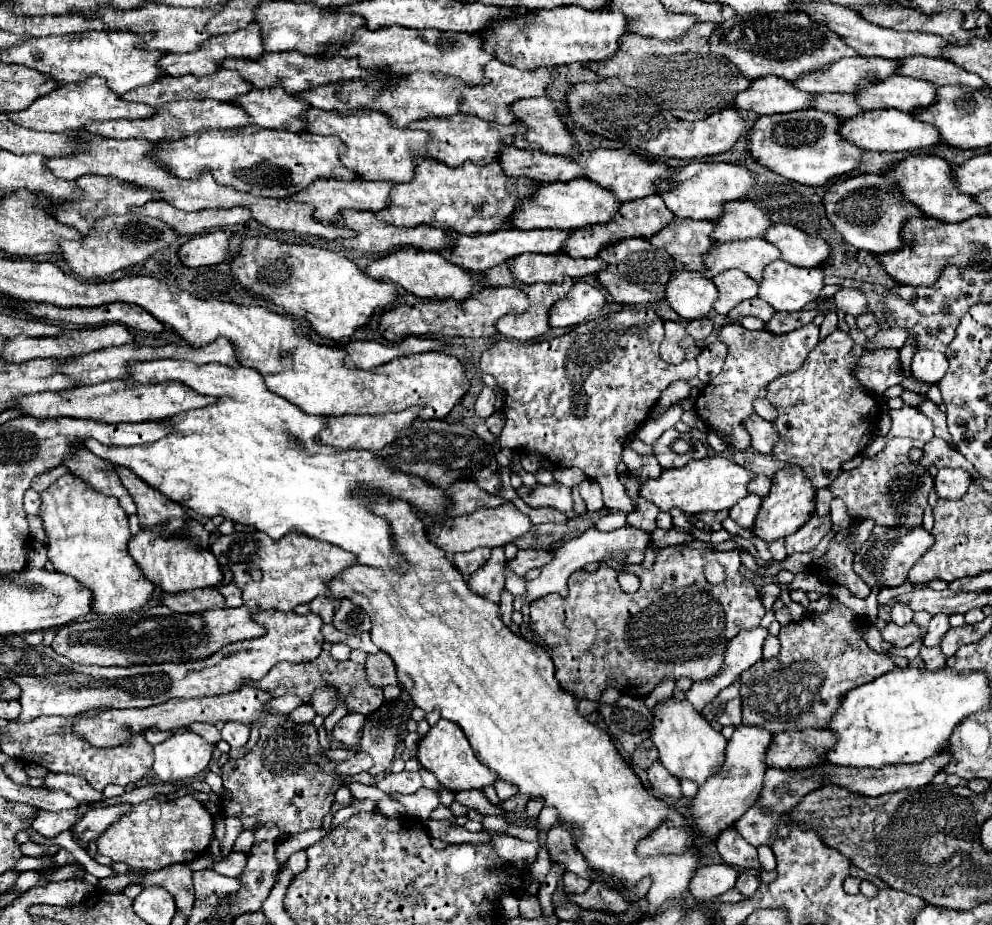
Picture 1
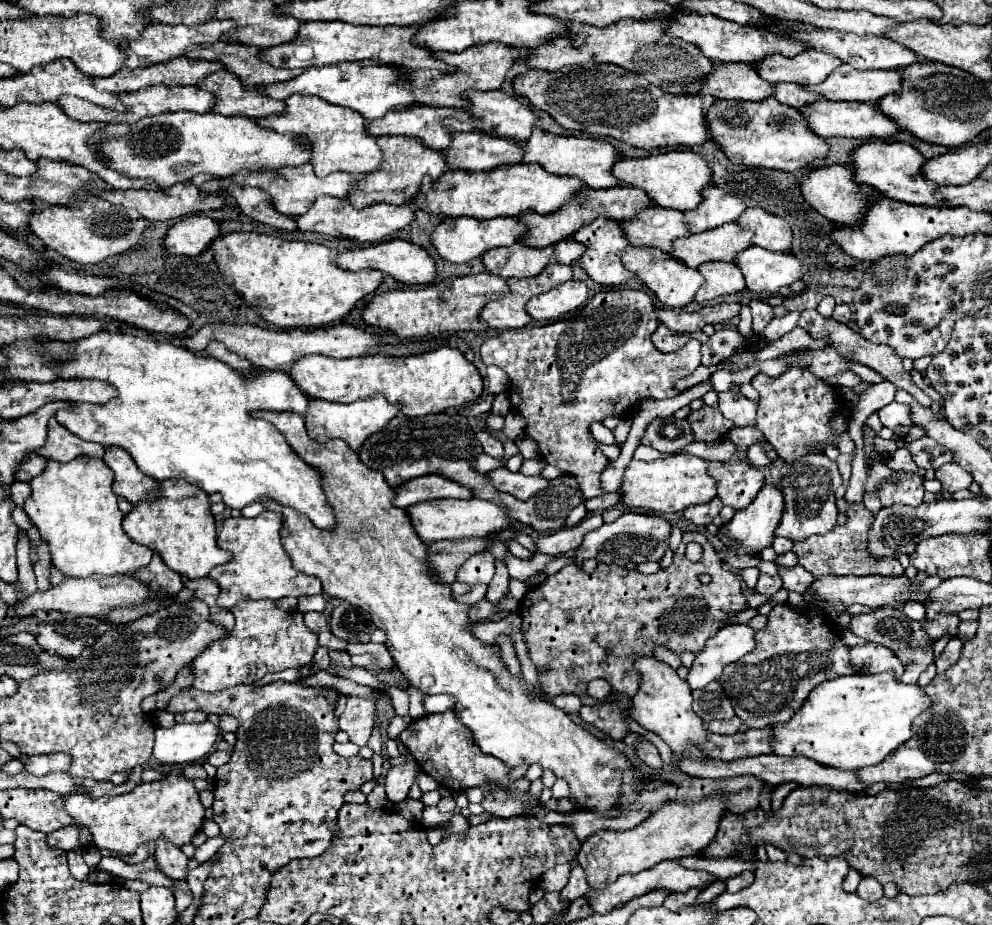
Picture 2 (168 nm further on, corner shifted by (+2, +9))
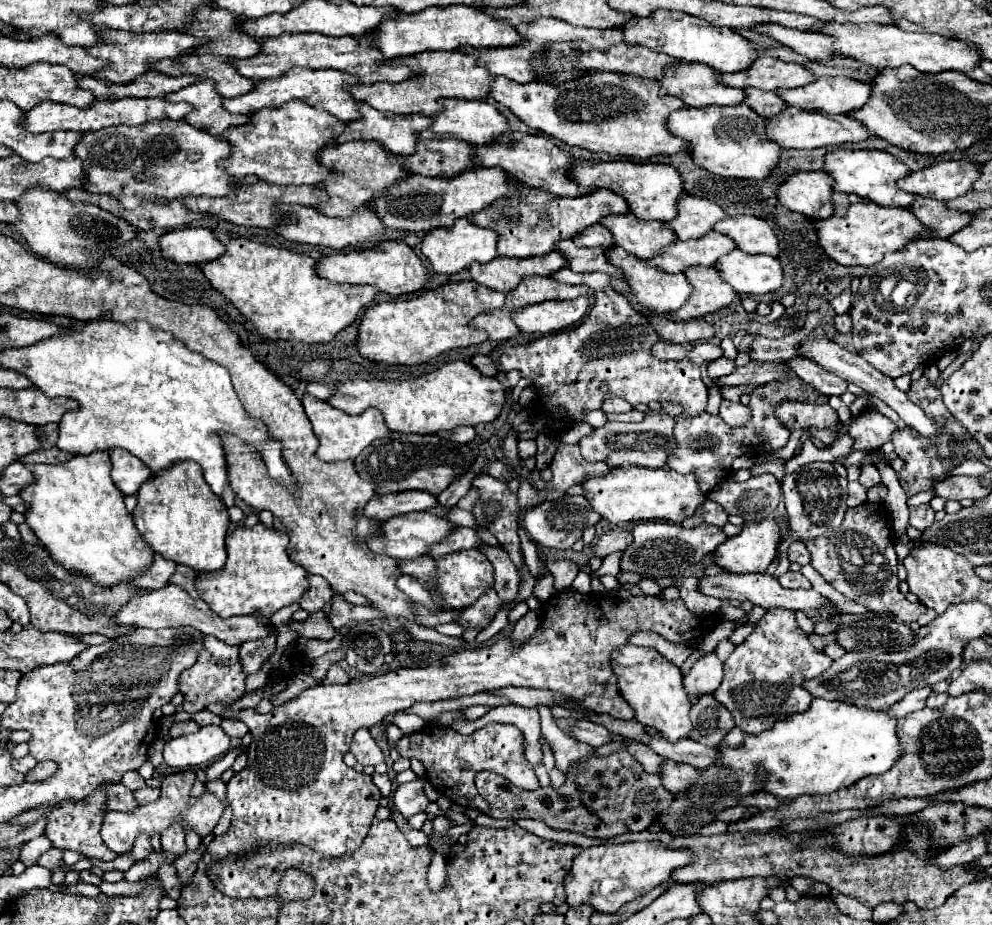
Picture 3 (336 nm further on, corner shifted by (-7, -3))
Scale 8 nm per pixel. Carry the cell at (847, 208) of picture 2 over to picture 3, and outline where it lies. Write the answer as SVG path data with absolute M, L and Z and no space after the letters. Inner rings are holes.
M795 172L781 188L779 202L793 210L801 212L813 220L829 218L833 214L833 178L821 172Z

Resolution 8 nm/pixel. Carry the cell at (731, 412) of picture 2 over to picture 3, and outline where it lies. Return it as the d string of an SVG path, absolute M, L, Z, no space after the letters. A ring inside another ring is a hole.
M721 402L719 416L729 424L729 426L739 426L749 422L749 406L743 406L741 402Z

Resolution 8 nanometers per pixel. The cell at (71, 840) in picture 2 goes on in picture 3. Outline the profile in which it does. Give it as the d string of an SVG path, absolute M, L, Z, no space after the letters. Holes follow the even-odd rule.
M49 848L49 852L45 852L41 858L39 858L39 866L45 866L49 870L55 870L59 864L61 864L61 858L63 858L63 850L61 848Z

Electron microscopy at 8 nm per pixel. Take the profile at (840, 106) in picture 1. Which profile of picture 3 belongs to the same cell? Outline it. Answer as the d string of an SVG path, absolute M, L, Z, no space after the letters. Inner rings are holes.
M749 88L745 90L747 92L747 100L745 104L749 108L753 108L755 112L759 112L761 116L765 118L771 118L771 116L777 116L781 114L783 110L787 110L789 106L781 100L781 96L777 92L765 92L765 90L757 90L757 88Z

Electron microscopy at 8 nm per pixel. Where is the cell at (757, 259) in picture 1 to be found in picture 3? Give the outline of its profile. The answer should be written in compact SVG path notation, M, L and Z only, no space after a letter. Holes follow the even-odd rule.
M709 232L709 236L703 236L701 240L689 240L689 242L677 240L673 246L665 248L659 256L647 260L647 264L663 268L669 274L677 274L685 272L691 266L715 266L721 256L729 254L735 248L737 244L733 244L729 236Z

